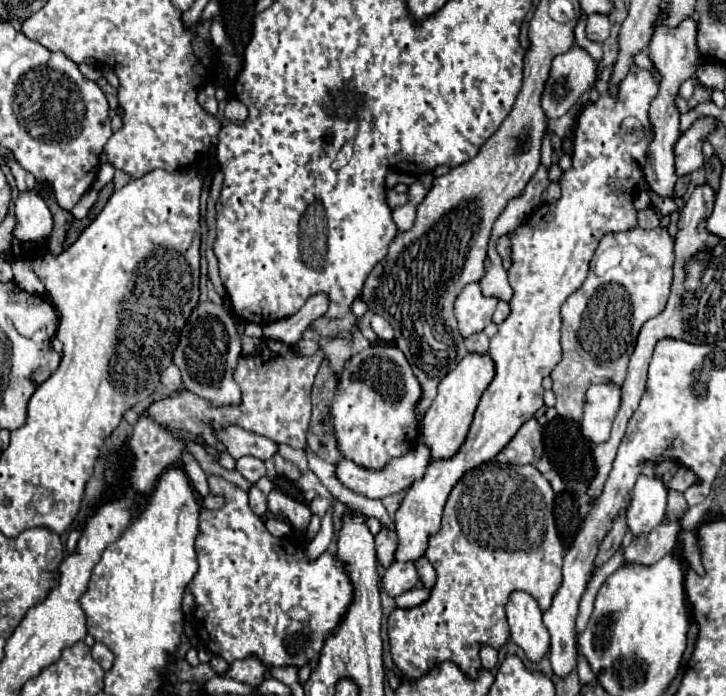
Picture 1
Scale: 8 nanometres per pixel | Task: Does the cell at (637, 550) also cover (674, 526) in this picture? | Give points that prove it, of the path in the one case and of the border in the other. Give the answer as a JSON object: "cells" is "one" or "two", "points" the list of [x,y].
{"cells":"one","points":[[649,550]]}

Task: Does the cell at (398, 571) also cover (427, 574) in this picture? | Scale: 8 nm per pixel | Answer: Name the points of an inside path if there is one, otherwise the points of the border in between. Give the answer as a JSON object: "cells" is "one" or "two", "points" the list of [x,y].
{"cells":"two","points":[[414,562],[415,568],[418,570],[419,573],[420,581]]}

